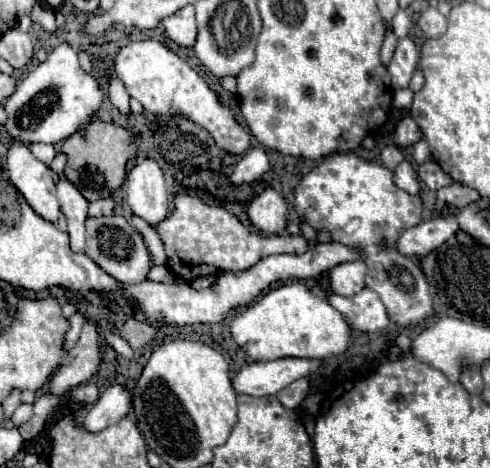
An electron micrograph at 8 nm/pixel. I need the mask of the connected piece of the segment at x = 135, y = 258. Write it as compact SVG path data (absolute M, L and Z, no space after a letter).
M119 215L111 217L87 217L87 247L85 253L119 283L141 283L147 279L151 267L151 255L143 243L141 233Z

